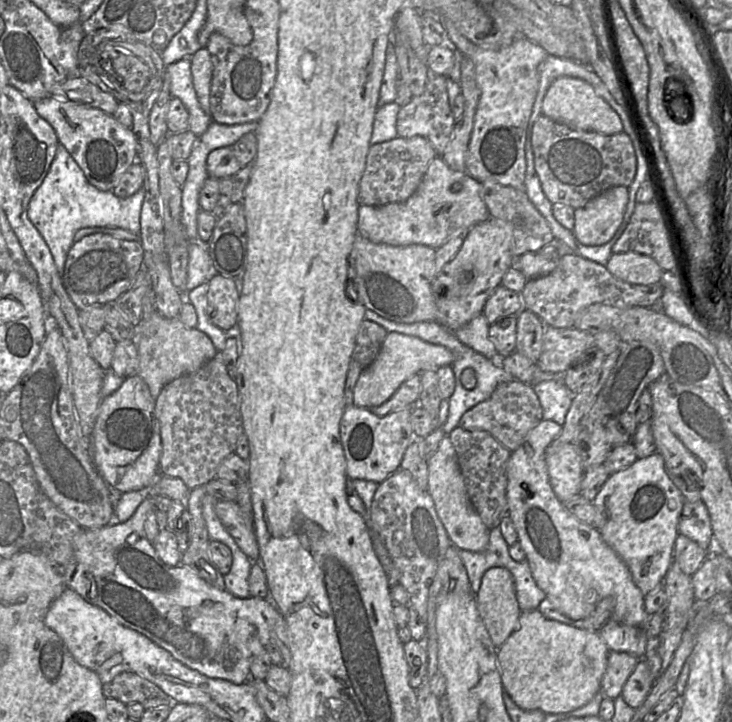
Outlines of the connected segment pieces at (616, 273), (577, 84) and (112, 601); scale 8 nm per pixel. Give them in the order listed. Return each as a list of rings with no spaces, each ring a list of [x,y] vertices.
[[[637,252],[613,253],[605,267],[614,277],[640,285],[660,282],[664,272],[653,258]]]
[[[561,76],[549,86],[542,103],[542,113],[547,117],[585,131],[595,131],[604,135],[613,135],[623,131],[620,116],[586,81]]]
[[[153,488],[148,489],[142,503],[126,522],[113,521],[96,530],[81,529],[72,540],[73,559],[60,567],[63,580],[84,600],[106,611],[124,627],[146,636],[190,669],[209,678],[243,684],[250,679],[252,660],[266,651],[271,632],[282,614],[269,599],[251,596],[241,599],[208,584],[187,566],[166,565],[144,530],[148,513],[156,509],[156,497]]]

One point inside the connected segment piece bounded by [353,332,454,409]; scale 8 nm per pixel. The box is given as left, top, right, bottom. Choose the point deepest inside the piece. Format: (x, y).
(401, 356)

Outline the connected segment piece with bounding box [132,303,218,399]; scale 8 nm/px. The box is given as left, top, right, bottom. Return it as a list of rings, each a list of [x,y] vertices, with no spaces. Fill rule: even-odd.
[[[156,303],[154,304],[154,306],[155,306],[155,309],[151,312],[151,314],[148,318],[141,318],[139,323],[136,326],[133,326],[133,328],[134,328],[134,337],[132,338],[132,340],[133,340],[134,344],[136,345],[137,352],[138,352],[139,366],[138,366],[138,370],[137,370],[137,375],[140,376],[144,380],[144,382],[147,384],[147,386],[150,390],[150,394],[152,395],[152,397],[154,399],[156,399],[158,397],[158,395],[160,394],[162,388],[166,384],[168,384],[172,380],[174,380],[174,379],[176,379],[176,378],[178,378],[182,375],[195,373],[205,363],[207,363],[209,360],[211,360],[216,355],[216,353],[218,351],[216,350],[215,346],[213,345],[211,339],[205,333],[198,330],[197,327],[195,327],[195,328],[186,327],[179,317],[165,318],[157,311]]]

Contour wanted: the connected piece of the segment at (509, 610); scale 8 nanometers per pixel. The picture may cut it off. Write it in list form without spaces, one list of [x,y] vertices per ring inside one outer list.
[[[504,567],[488,569],[475,599],[490,639],[499,648],[514,631],[521,614],[511,573]]]

